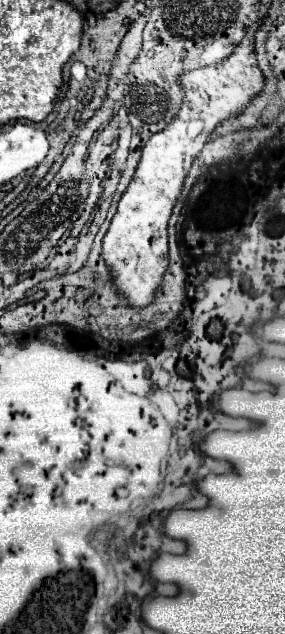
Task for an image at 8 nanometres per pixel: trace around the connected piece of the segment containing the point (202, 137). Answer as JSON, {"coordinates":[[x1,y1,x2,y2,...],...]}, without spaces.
{"coordinates":[[246,46,236,50,228,60,216,66,202,66,180,76,184,88,184,102,178,116,162,130,156,132,142,148,140,162,128,190,120,196,118,210,102,240,102,256,110,272,116,294,124,298,128,308,140,310,154,302,162,278,168,270,168,220,172,208,182,192,184,180,192,162,208,142,212,130,234,116,240,116,252,98,266,86,264,74,258,66,254,48]]}

